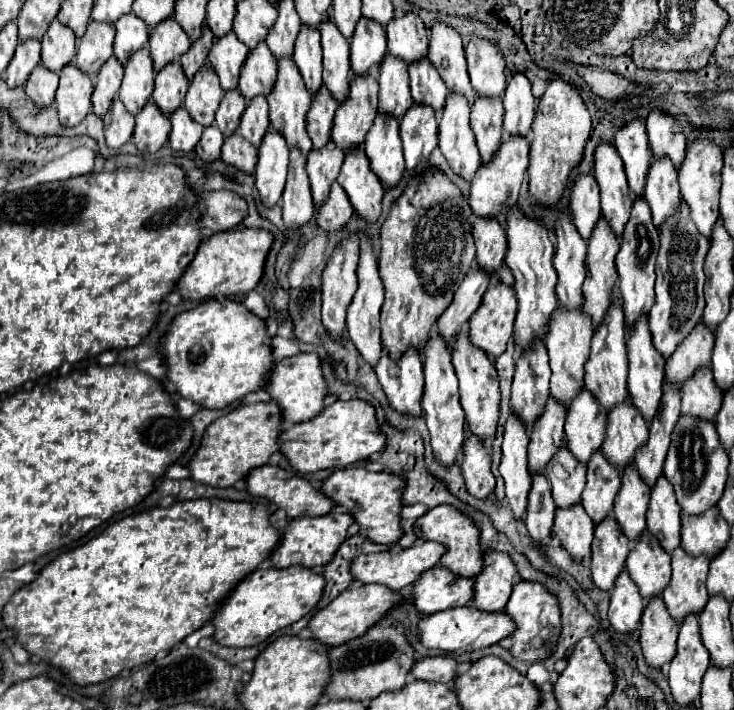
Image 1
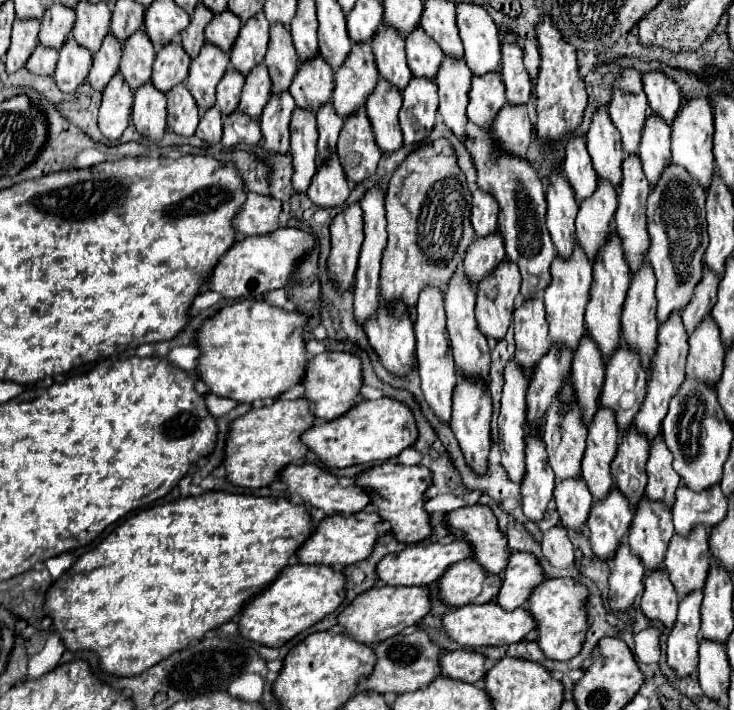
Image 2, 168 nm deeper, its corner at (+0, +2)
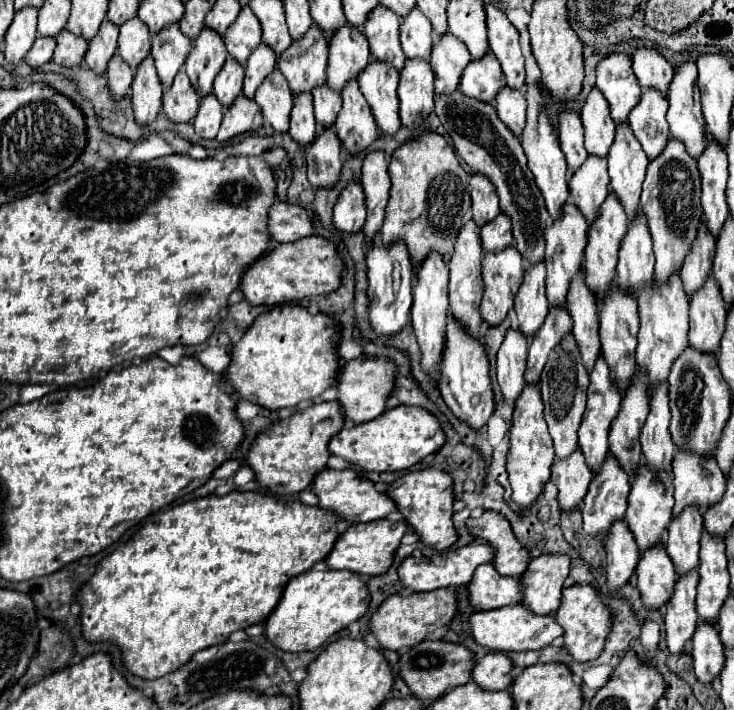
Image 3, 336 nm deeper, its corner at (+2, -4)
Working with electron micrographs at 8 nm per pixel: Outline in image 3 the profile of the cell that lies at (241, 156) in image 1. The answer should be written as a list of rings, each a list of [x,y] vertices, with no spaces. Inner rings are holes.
[[[240,94],[234,100],[234,104],[228,110],[224,110],[222,126],[220,126],[220,132],[218,132],[216,140],[226,142],[232,136],[238,136],[242,132],[258,130],[262,124],[264,124],[264,116],[260,112],[260,106],[254,100]]]

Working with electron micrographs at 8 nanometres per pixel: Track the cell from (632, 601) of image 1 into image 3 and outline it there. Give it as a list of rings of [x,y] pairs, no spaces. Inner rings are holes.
[[[618,520],[610,526],[610,532],[606,536],[606,554],[608,554],[606,566],[608,586],[612,590],[618,590],[628,582],[640,558],[640,550],[634,542],[634,536],[630,534],[630,528],[626,526],[626,520]]]

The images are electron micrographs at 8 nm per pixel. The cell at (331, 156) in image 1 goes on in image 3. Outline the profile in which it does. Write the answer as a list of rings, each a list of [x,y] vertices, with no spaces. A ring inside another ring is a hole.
[[[322,84],[322,86],[316,86],[312,90],[312,96],[314,96],[314,116],[316,116],[316,122],[320,126],[324,126],[324,128],[332,126],[334,118],[338,116],[338,110],[342,108],[340,92],[332,90],[328,84]]]

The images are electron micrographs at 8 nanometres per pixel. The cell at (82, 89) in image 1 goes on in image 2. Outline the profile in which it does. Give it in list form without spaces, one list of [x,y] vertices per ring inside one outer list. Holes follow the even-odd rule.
[[[72,38],[64,42],[58,54],[60,58],[54,72],[56,86],[62,92],[76,92],[76,88],[88,78],[88,72],[92,68],[92,54],[86,48],[80,48]]]

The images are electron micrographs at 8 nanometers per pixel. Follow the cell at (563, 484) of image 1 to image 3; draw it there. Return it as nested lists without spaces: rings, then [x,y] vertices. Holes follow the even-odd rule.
[[[572,330],[566,334],[566,338],[560,340],[558,346],[552,348],[548,362],[540,376],[540,388],[542,388],[542,400],[546,410],[546,422],[550,436],[554,440],[554,450],[558,458],[568,458],[578,448],[578,426],[586,408],[586,388],[588,388],[588,374],[578,350],[578,342],[574,340]]]

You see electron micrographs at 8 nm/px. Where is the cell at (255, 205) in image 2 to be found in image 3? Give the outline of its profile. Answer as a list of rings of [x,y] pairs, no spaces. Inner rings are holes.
[[[276,202],[270,208],[268,230],[274,238],[274,242],[292,244],[300,238],[312,236],[314,224],[312,224],[312,216],[306,208],[296,206],[296,204],[288,204],[288,202]]]

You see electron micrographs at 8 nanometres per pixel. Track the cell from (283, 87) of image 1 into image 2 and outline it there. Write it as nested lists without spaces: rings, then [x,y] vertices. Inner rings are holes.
[[[282,24],[270,26],[270,44],[268,44],[264,64],[270,72],[272,94],[278,96],[286,92],[300,68],[300,62],[292,46],[292,36],[288,28],[284,28]]]

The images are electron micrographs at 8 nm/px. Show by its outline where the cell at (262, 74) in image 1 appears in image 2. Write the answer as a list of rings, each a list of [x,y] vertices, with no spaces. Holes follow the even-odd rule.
[[[264,12],[260,16],[254,16],[248,20],[248,24],[240,30],[240,40],[236,40],[236,48],[232,48],[230,64],[234,70],[238,70],[242,76],[248,76],[248,72],[264,62],[266,50],[268,50],[268,20]]]

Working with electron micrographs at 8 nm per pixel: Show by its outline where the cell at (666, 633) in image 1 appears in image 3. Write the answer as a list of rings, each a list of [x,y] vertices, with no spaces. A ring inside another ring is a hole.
[[[664,544],[652,546],[650,550],[644,550],[640,554],[636,574],[638,574],[638,588],[644,604],[648,608],[662,610],[670,594],[674,592],[674,584],[678,578],[674,564],[666,554]]]

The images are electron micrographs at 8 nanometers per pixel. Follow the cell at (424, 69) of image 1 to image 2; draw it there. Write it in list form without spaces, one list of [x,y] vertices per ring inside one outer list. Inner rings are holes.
[[[422,28],[412,32],[412,36],[406,36],[406,56],[416,78],[428,78],[436,82],[444,52],[440,52],[440,46],[434,40],[428,40]]]

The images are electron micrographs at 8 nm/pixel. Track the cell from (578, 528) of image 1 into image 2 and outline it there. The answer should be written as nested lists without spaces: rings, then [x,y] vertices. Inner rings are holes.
[[[562,480],[554,488],[560,522],[568,530],[582,532],[590,514],[593,497],[584,480]]]

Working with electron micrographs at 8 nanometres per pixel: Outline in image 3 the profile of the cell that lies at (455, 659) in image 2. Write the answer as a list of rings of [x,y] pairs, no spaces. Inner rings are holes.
[[[490,652],[482,660],[476,660],[474,682],[486,690],[508,690],[512,686],[514,662],[502,652]]]

